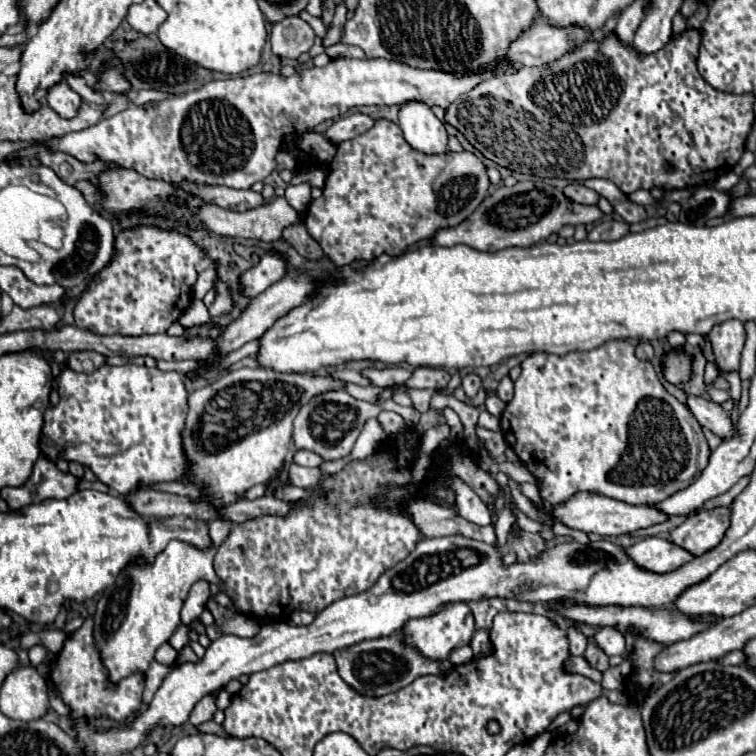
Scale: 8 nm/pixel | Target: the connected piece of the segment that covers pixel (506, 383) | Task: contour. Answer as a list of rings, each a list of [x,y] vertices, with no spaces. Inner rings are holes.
[[[503,376],[499,380],[499,386],[497,386],[497,396],[503,400],[503,402],[509,402],[513,398],[513,380],[509,376]]]

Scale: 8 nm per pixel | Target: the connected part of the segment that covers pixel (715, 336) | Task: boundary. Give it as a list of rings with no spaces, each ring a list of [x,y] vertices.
[[[725,320],[715,324],[709,332],[713,354],[719,370],[737,370],[741,350],[745,344],[745,328],[739,320]]]

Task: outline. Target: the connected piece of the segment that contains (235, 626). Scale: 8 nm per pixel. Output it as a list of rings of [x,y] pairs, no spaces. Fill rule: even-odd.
[[[209,600],[207,608],[211,610],[211,614],[215,618],[215,624],[221,628],[223,634],[235,634],[235,636],[241,636],[241,638],[257,636],[259,624],[255,620],[251,620],[249,616],[237,614],[237,612],[233,612],[229,608],[221,608],[213,600]]]

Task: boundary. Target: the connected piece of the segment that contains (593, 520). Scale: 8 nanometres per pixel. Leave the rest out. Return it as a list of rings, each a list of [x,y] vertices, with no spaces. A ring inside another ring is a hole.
[[[581,492],[577,496],[573,496],[571,500],[567,500],[561,506],[555,506],[555,510],[551,512],[551,516],[557,522],[563,522],[569,528],[581,530],[581,532],[593,532],[599,536],[623,536],[623,534],[633,534],[641,528],[649,528],[655,524],[663,524],[669,520],[669,516],[659,510],[657,506],[633,506],[633,504],[625,504],[619,500],[609,500],[605,496],[597,496],[597,494],[589,494],[589,492]]]

